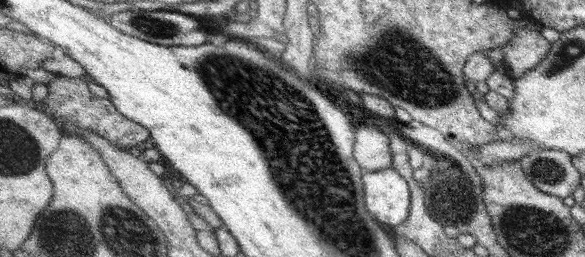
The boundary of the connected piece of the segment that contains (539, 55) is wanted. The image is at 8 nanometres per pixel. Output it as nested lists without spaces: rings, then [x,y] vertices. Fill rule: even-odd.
[[[519,29],[511,44],[503,48],[503,61],[510,69],[510,77],[516,80],[542,64],[553,49],[554,44],[545,39],[542,32]]]

